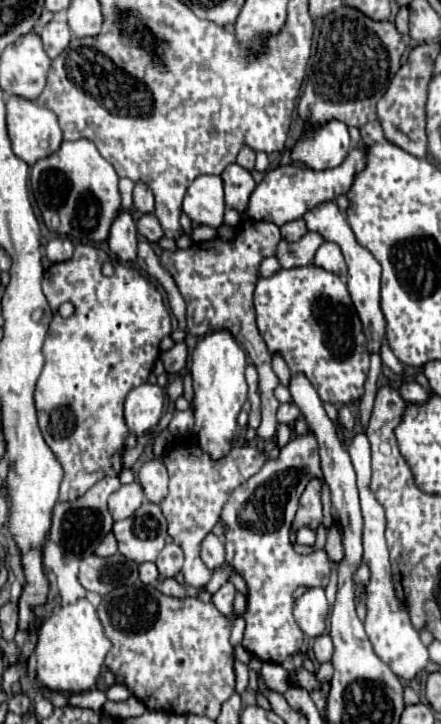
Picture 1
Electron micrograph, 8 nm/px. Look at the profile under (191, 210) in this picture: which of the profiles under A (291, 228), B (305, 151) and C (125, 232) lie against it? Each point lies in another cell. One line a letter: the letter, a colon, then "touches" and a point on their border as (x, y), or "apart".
A: apart
B: apart
C: apart

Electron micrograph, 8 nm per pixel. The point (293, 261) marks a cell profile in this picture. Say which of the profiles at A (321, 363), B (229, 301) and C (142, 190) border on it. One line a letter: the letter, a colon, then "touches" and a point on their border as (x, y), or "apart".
A: touches (297, 267)
B: touches (276, 247)
C: apart

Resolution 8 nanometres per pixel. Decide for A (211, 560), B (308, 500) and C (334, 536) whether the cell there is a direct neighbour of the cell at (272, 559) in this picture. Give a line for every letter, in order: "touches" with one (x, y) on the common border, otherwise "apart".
A: touches (224, 549)
B: touches (298, 503)
C: touches (327, 556)

